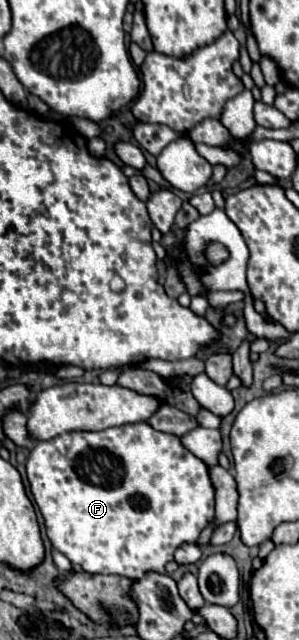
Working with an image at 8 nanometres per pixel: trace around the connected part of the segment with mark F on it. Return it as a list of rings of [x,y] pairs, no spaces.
[[[147,422],[113,426],[113,428],[105,428],[101,432],[69,432],[69,434],[61,434],[61,436],[53,438],[53,440],[37,442],[37,446],[31,450],[31,454],[27,458],[27,478],[31,484],[31,494],[43,514],[47,536],[49,536],[53,548],[59,550],[61,554],[65,554],[75,568],[85,570],[89,574],[119,574],[119,576],[133,580],[133,578],[141,578],[149,570],[165,572],[165,564],[169,560],[173,560],[173,552],[185,542],[195,544],[201,530],[213,520],[213,514],[215,514],[215,508],[213,508],[215,492],[213,492],[213,484],[209,480],[209,470],[207,470],[205,462],[199,460],[197,456],[193,456],[181,444],[181,440],[177,436],[157,432]]]

